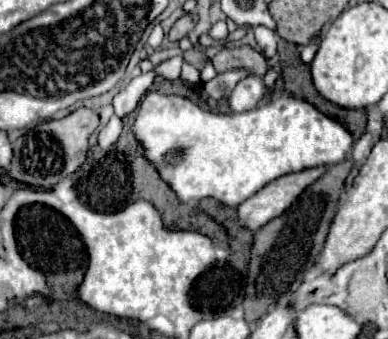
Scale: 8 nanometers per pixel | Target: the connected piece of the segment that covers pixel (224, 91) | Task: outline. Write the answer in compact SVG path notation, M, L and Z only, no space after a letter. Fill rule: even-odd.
M230 69L230 71L224 71L224 73L218 73L212 81L204 83L204 89L206 93L212 97L212 99L220 99L220 97L228 97L232 93L232 87L236 87L236 83L240 79L244 79L248 73L244 69Z

